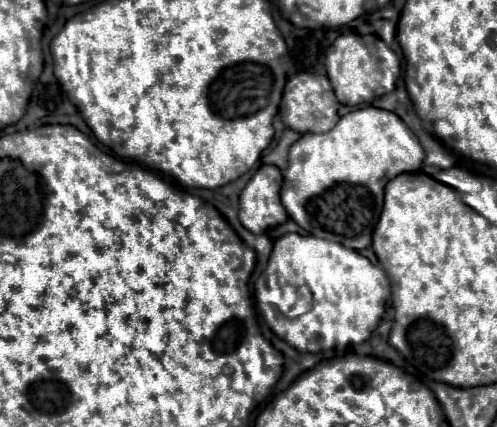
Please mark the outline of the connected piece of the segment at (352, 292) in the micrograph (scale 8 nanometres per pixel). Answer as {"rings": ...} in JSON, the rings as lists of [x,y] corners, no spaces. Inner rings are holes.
{"rings":[[[287,233],[274,241],[267,267],[255,281],[259,313],[273,313],[263,315],[269,327],[301,353],[317,353],[367,341],[385,313],[389,295],[391,287],[385,271],[375,267],[367,257],[335,241],[299,233]],[[299,285],[311,287],[313,307],[301,317],[287,317],[285,313],[297,301]]]}

